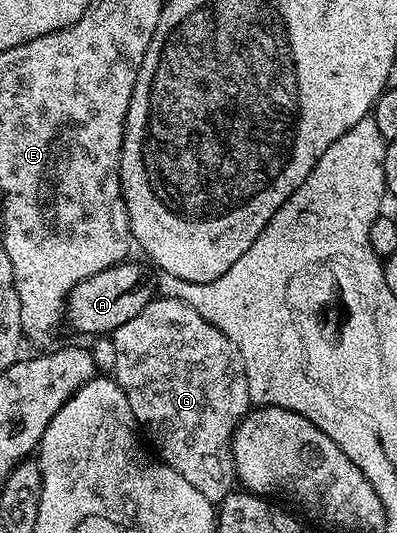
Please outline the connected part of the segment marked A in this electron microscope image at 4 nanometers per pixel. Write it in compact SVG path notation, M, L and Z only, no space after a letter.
M125 262L112 268L102 270L74 286L68 295L66 305L66 324L76 332L85 332L88 336L110 334L122 326L122 322L130 322L134 314L142 314L146 306L154 299L154 284L144 273L140 264Z

